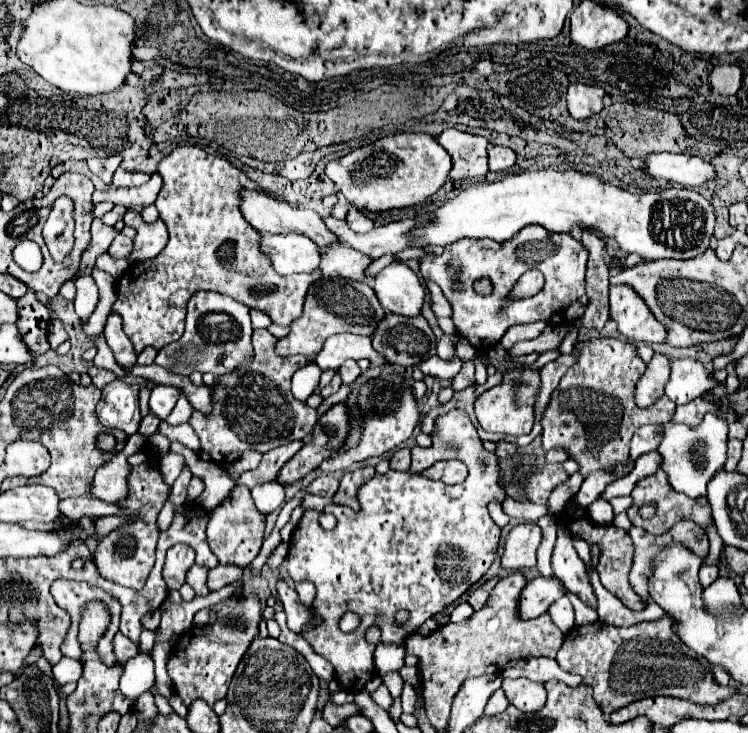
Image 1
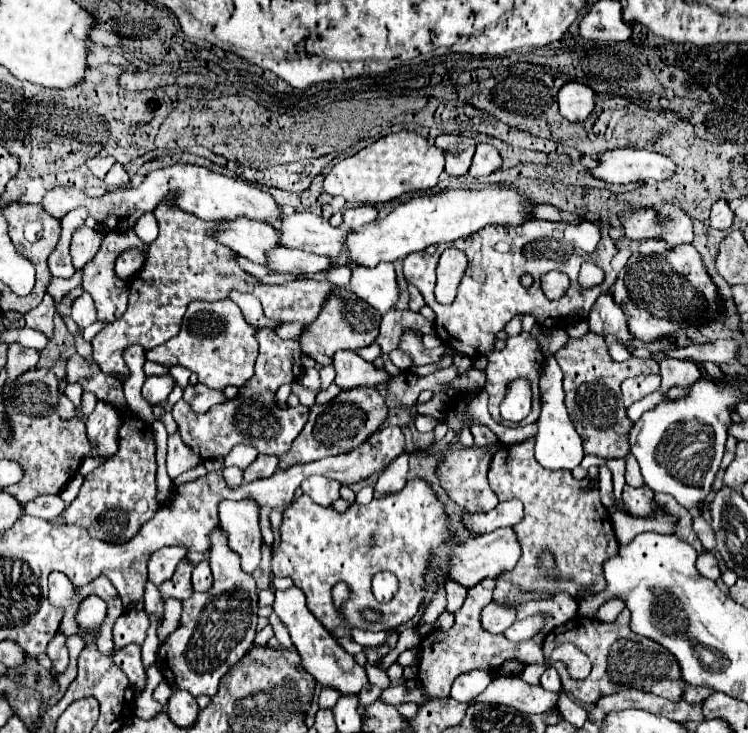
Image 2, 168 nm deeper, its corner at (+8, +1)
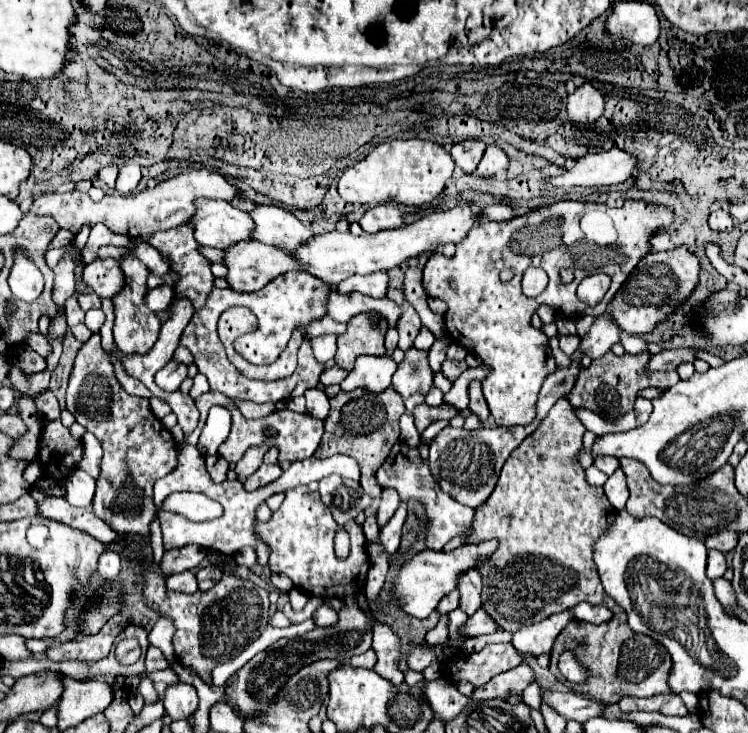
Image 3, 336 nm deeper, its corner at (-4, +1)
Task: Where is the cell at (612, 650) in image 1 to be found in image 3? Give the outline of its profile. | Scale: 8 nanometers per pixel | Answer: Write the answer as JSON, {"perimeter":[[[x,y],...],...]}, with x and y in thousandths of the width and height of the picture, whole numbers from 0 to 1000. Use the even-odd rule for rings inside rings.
{"perimeter":[[[821,839],[816,850],[805,853],[791,853],[781,847],[762,847],[754,861],[743,869],[738,880],[738,894],[735,894],[735,915],[741,924],[754,932],[759,940],[786,948],[794,956],[805,959],[826,959],[834,948],[842,951],[869,951],[869,948],[882,948],[882,945],[896,945],[893,937],[893,921],[898,913],[898,902],[888,880],[877,877],[872,869],[861,869],[856,864],[848,864],[840,850],[837,839]],[[754,888],[765,888],[770,899],[786,913],[786,926],[783,932],[762,932],[754,926],[754,921],[746,913],[746,894]]]}

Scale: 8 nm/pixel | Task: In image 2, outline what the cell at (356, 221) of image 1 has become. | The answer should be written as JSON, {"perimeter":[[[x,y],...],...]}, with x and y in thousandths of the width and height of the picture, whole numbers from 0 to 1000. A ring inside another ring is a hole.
{"perimeter":[[[484,280],[476,285],[463,285],[460,288],[460,310],[463,312],[481,312],[487,304],[495,304],[505,296],[505,288],[495,280]]]}

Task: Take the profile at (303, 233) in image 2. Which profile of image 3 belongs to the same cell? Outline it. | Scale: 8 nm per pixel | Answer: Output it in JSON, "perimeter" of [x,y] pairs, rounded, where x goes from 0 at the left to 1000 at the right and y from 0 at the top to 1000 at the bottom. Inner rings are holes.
{"perimeter":[[[342,280],[334,288],[334,296],[340,302],[334,323],[380,342],[393,342],[420,321],[412,307],[369,280]]]}

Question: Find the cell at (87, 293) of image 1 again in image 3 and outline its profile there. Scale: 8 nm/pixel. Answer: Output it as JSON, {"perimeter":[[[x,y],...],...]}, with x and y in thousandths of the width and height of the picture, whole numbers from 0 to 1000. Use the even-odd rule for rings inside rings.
{"perimeter":[[[120,422],[115,424],[115,446],[123,452],[123,454],[131,454],[134,446],[139,441],[139,427],[134,422]]]}

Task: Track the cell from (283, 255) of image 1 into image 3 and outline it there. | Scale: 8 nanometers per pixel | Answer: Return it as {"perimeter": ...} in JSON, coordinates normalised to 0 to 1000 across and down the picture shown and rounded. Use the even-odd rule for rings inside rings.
{"perimeter":[[[267,271],[262,293],[251,302],[259,310],[259,323],[273,337],[307,337],[318,329],[334,326],[337,299],[329,288],[307,282],[305,274]]]}

